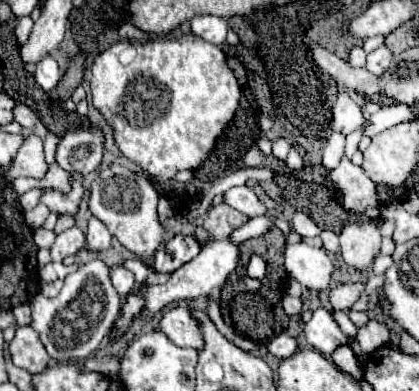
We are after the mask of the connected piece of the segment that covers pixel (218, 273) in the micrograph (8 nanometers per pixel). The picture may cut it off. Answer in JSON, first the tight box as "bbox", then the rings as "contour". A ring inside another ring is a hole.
{"bbox":[145,239,239,313],"contour":[[[229,239],[215,241],[207,247],[203,247],[201,253],[195,259],[191,259],[189,263],[185,263],[185,267],[177,269],[165,285],[151,285],[147,289],[145,309],[153,311],[153,313],[159,313],[163,307],[167,307],[175,301],[181,301],[181,299],[191,301],[191,299],[197,299],[197,297],[207,297],[211,291],[221,289],[225,285],[227,275],[237,267],[237,257],[239,257],[239,247],[229,243]]]}

